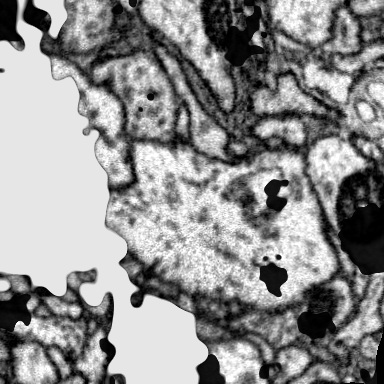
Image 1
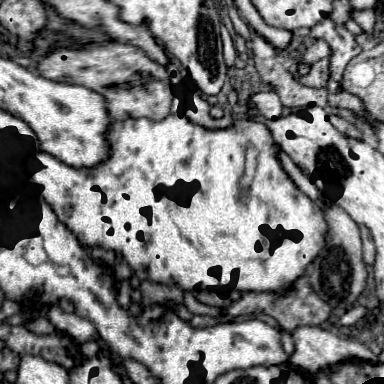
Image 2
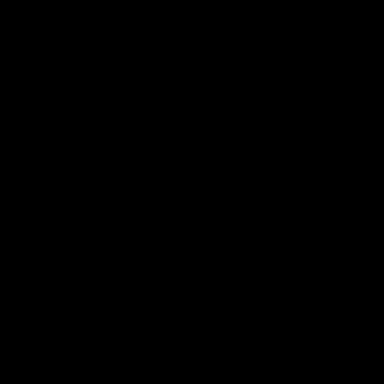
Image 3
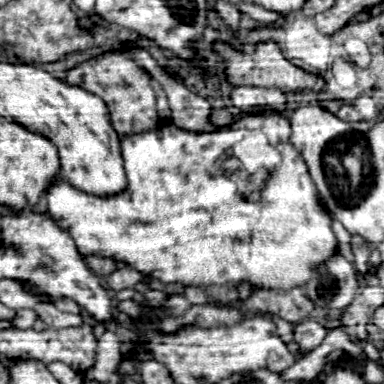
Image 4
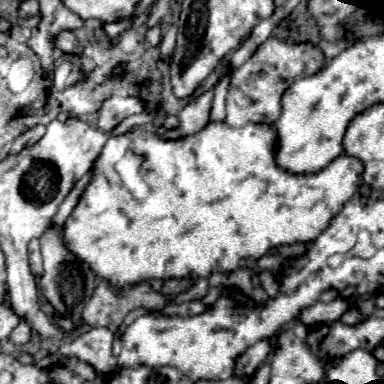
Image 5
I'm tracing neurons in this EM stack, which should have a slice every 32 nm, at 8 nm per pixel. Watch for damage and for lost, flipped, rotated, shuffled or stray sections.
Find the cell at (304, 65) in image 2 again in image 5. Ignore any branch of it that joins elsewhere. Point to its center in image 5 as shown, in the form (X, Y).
(65, 41)

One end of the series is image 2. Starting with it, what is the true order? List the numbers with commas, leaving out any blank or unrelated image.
2, 5, 1, 4

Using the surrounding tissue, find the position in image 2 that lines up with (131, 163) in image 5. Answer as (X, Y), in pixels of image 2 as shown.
(247, 150)

